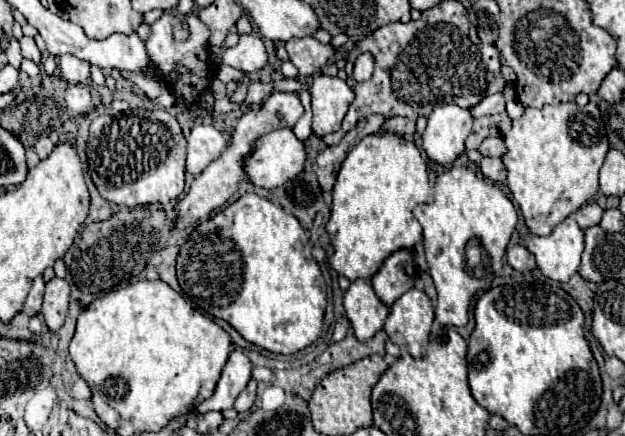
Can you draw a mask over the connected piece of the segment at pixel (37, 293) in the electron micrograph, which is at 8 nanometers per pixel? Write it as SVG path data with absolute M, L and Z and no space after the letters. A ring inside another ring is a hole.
M37 277L33 281L33 287L27 295L27 301L25 301L25 307L23 311L31 317L31 315L37 315L41 311L41 303L43 303L43 289L45 289L45 283L43 283L43 277Z

